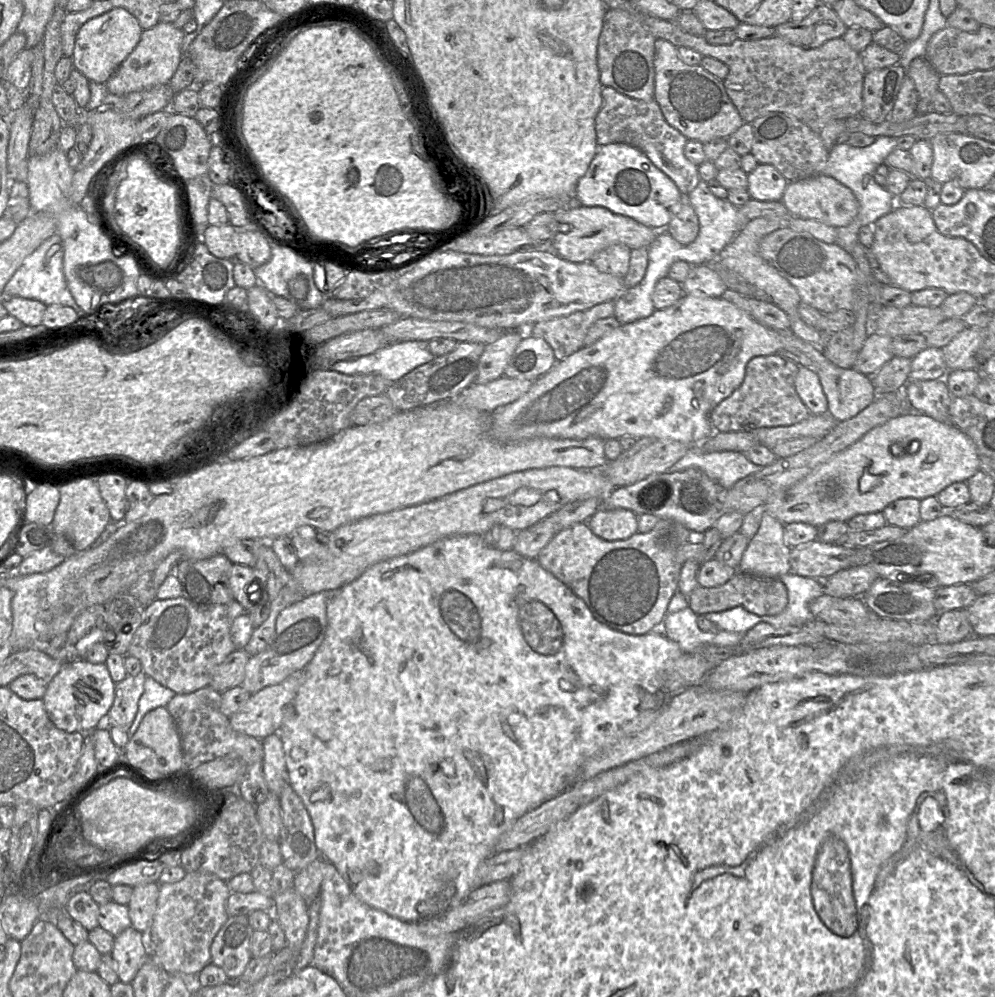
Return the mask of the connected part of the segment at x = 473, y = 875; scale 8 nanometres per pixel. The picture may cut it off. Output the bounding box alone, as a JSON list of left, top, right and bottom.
[279,534,684,922]

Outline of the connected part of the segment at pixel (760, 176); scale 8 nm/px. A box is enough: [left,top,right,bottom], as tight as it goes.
[747,164,788,201]

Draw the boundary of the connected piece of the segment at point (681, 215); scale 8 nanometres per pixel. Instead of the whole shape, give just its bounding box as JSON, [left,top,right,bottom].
[666,195,698,245]

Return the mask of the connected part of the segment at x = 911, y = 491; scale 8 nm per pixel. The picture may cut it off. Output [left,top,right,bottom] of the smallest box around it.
[763,410,979,528]

